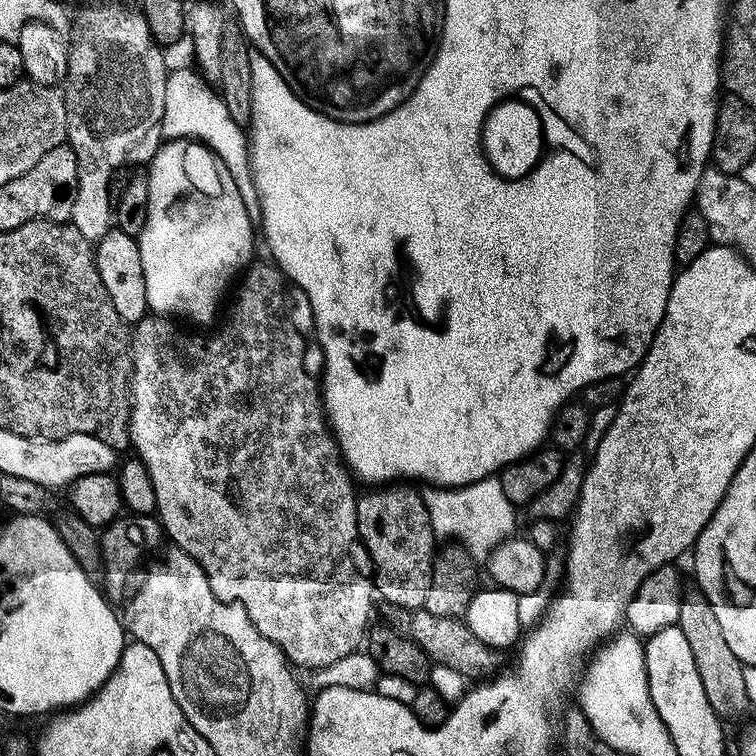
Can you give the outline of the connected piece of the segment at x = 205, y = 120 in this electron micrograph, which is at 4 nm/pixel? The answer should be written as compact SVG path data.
M188 66L169 71L160 134L165 141L199 140L207 148L211 148L216 157L224 163L226 170L230 170L234 186L238 186L238 194L242 194L242 206L246 206L246 214L250 214L253 222L259 221L260 195L252 177L249 137L245 129L230 118L230 113L220 99L217 89L209 84L199 71Z

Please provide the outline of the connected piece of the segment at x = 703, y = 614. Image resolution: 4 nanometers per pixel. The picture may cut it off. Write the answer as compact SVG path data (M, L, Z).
M693 588L681 597L677 627L689 641L690 650L694 655L694 666L698 666L698 678L702 678L702 687L706 689L706 698L714 714L724 722L742 719L754 708L754 701L749 698L746 690L745 665L740 663L730 646L726 646L722 626L715 617L713 607L699 589Z

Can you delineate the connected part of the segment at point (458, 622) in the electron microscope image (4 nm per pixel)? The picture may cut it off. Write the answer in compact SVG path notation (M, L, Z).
M381 603L378 614L387 627L394 629L400 635L412 640L428 656L429 661L452 667L465 678L488 678L497 671L497 651L474 637L473 632L461 619L449 616L432 615L424 609L411 609Z

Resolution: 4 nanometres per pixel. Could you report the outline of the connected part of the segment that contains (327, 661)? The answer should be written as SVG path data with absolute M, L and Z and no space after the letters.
M249 263L243 269L240 285L235 285L231 293L232 305L228 313L219 321L220 332L213 334L209 340L200 336L183 336L175 328L171 319L149 314L143 320L136 321L130 332L130 351L132 353L132 375L130 377L130 411L128 414L128 439L131 451L144 463L150 474L150 482L154 482L156 495L155 515L160 516L164 523L164 532L172 539L171 543L181 548L190 558L202 566L206 574L206 582L210 582L210 590L222 602L240 604L242 610L254 622L258 634L262 638L270 638L274 646L283 650L288 663L300 668L319 670L338 662L338 658L346 658L351 652L357 651L365 643L366 633L370 627L374 604L374 584L371 579L360 576L360 568L352 557L352 547L357 547L356 535L356 497L352 492L353 479L343 460L340 450L328 427L328 421L322 407L322 392L312 381L312 376L304 372L304 340L300 332L288 321L284 313L285 277L275 263Z

